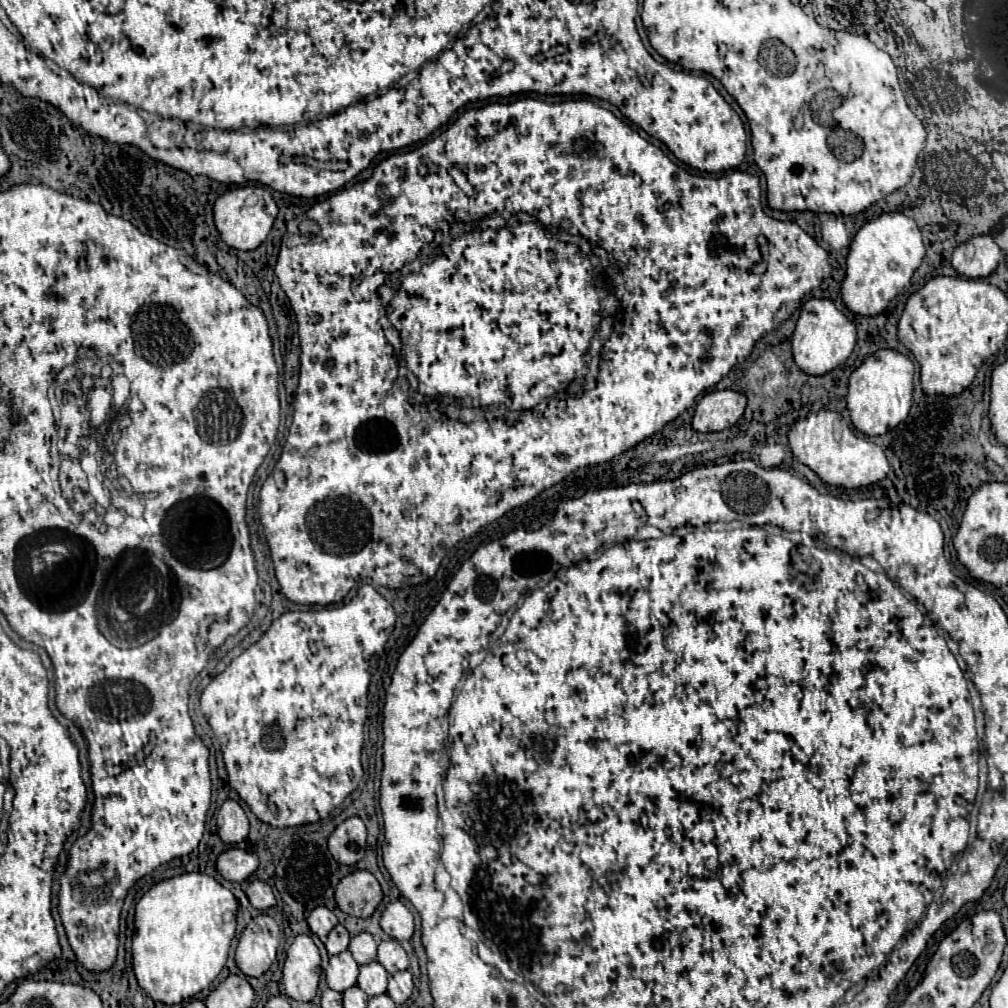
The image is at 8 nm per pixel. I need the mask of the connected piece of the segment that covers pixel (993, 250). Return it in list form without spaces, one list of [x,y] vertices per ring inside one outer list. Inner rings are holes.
[[[992,236],[970,238],[970,242],[964,242],[952,254],[954,270],[970,278],[986,278],[996,270],[1000,260],[1002,250],[992,240]]]

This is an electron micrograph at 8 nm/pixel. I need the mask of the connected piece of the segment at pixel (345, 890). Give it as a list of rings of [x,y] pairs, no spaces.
[[[356,870],[346,874],[336,886],[336,904],[350,916],[368,918],[382,902],[382,890],[378,880],[368,870]]]

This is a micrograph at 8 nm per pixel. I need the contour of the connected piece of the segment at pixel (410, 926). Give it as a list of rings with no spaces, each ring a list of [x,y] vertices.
[[[394,900],[382,912],[380,926],[390,938],[394,938],[398,942],[410,940],[414,934],[414,916],[400,900]]]

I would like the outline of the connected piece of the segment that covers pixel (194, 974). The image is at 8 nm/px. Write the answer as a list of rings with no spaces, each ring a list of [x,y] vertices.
[[[200,872],[154,884],[136,904],[132,968],[140,988],[164,1004],[178,1004],[208,988],[226,964],[236,932],[238,900],[216,878]]]

